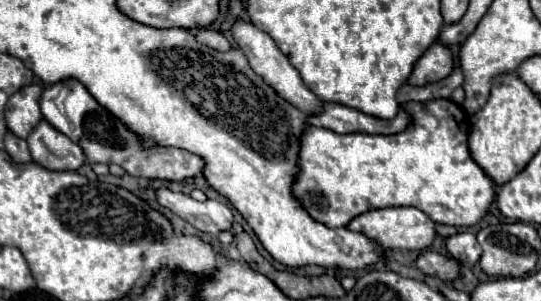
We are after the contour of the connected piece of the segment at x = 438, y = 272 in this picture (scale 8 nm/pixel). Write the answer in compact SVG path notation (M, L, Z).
M427 249L421 251L417 257L417 267L425 273L425 275L435 275L441 281L447 279L455 279L459 275L459 263L455 259L447 259L441 253Z

